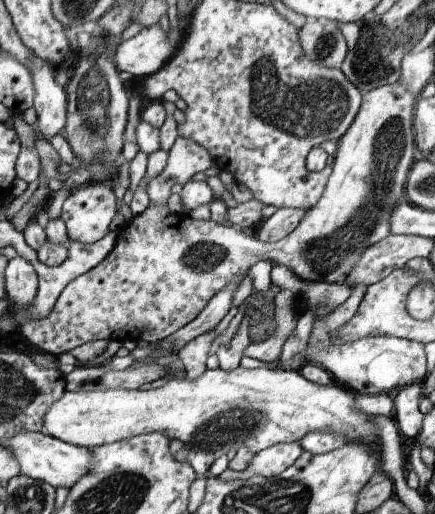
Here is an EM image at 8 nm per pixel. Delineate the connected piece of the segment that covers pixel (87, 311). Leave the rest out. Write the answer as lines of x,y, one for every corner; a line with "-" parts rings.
397,80
392,84
385,84
377,86
375,89
363,94
363,103
360,107
359,113
356,115
355,121
352,123
350,129
339,139
338,149
335,152
335,158
332,166
332,175
328,179
327,189
324,191
323,197
316,203
315,206
309,208
306,214
302,217
300,224
283,239
276,242
265,243
262,242
255,235
247,235
243,233
242,229
236,226
228,226
228,223
219,224
211,219
209,220
196,220
187,213
171,213
167,207
167,199
171,194
171,188
178,181
184,181
185,179
191,179
192,175
197,171
203,172
205,169
209,169
213,164
213,157
205,146
200,143
189,139
188,137
177,136
175,143
170,147
168,153
168,159
164,170
155,176
146,188
146,193
149,197
149,205
145,211
142,211
138,216
134,216
129,223
124,222
115,232
117,232
118,238
113,251
98,265
95,266
90,272
84,273
79,277
73,279
67,284
67,287
63,289
61,295
53,307
53,311
47,315
47,317
41,320
27,320
20,327
19,332
31,342
31,344
37,346
40,352
45,354
51,354
55,358
59,357
63,353
68,353
76,347
85,345
86,343
105,340
110,342
111,340
119,339
124,341
126,339
133,339
138,344
150,344
163,341
165,338
169,338
175,334
177,330
191,323
212,301
216,293
222,290
225,286
233,283
235,279
240,276
245,276
250,267
260,260
269,260
273,264
281,264
288,267
299,279
311,282
327,282
327,283
343,283
347,275
357,267
359,259
363,257
365,250
369,249
373,244
380,242
381,239
386,238
390,233
389,214
396,204
399,198
403,198
405,191
406,179
408,176
409,168
413,163
413,155
415,155
415,143
414,140
414,127
413,118
416,108
416,101
418,96
408,90
408,87
401,81

